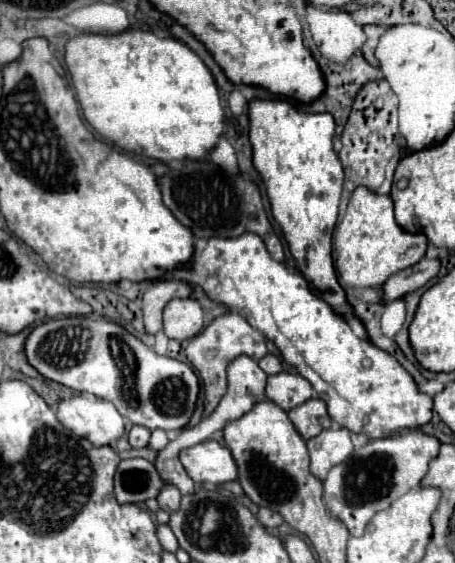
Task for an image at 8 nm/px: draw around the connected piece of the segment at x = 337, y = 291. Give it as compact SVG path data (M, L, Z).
M285 100L249 102L249 120L253 164L267 186L271 214L283 230L299 272L309 278L317 296L321 296L337 314L345 318L355 316L353 306L347 302L345 290L337 280L331 256L331 238L343 190L343 168L333 150L335 120L327 114L297 112L297 108Z

